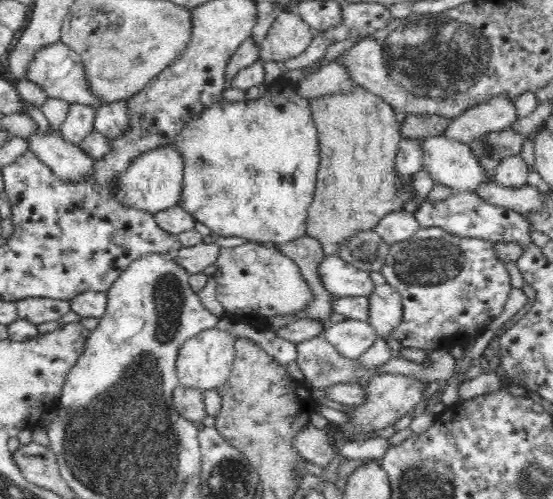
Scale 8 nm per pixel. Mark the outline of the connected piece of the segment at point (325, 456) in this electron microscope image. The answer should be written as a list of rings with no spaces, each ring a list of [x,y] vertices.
[[[310,423],[294,437],[294,448],[298,450],[298,454],[305,461],[321,465],[324,469],[338,454],[327,431],[327,429],[317,429]]]

